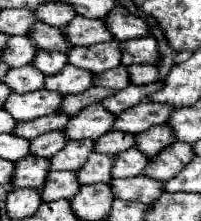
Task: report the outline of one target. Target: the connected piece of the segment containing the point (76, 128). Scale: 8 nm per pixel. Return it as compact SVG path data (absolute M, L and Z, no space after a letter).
M103 105L85 107L79 115L71 117L67 127L63 129L69 139L99 139L101 135L113 131L115 115L107 111Z

